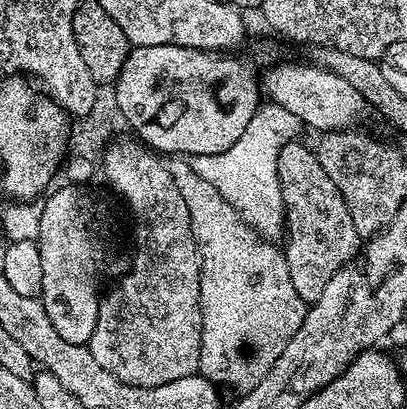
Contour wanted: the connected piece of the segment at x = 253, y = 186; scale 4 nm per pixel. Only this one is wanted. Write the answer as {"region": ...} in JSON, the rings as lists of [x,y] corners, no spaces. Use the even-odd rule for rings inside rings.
{"region":[[[265,102],[258,107],[251,122],[247,122],[247,130],[243,130],[227,150],[219,154],[199,154],[191,160],[195,174],[199,174],[203,182],[211,182],[211,186],[231,202],[243,222],[250,224],[266,240],[280,241],[287,228],[285,193],[277,179],[277,159],[285,144],[298,139],[297,131],[302,128],[301,120],[291,114],[291,110]]]}

